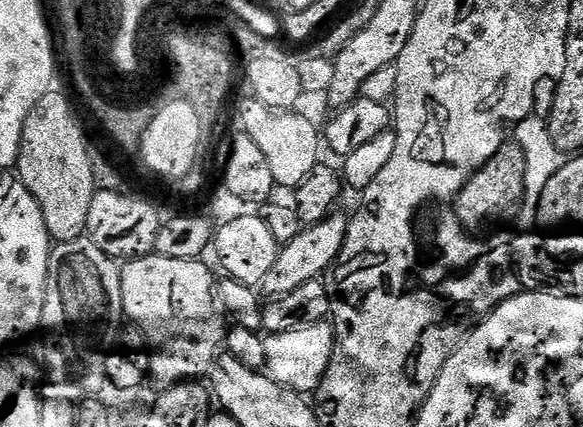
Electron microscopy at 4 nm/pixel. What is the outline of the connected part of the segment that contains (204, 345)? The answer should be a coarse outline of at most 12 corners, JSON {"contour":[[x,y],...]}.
{"contour":[[202,259],[121,268],[158,389],[210,370],[228,316]]}

